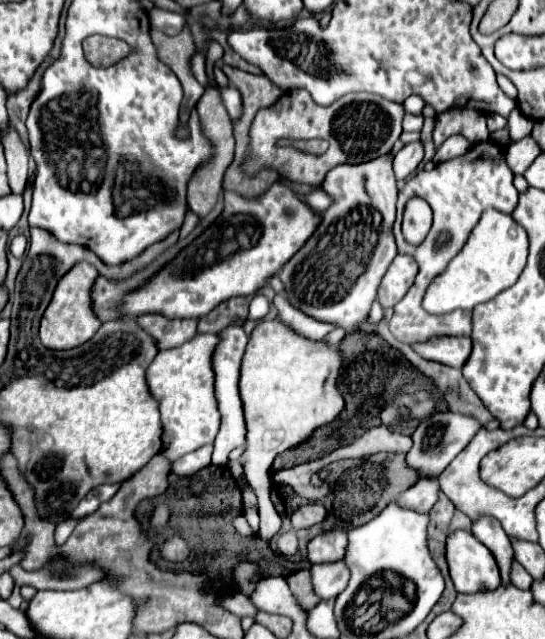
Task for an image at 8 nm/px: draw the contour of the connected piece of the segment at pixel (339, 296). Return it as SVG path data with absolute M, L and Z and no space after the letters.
M387 154L385 160L373 158L361 164L339 164L327 174L323 190L335 202L323 212L323 220L315 234L281 270L281 282L285 284L289 302L305 314L339 324L345 330L375 332L375 326L367 322L367 314L389 264L397 256L391 232L395 222L397 184L391 162L393 156Z

